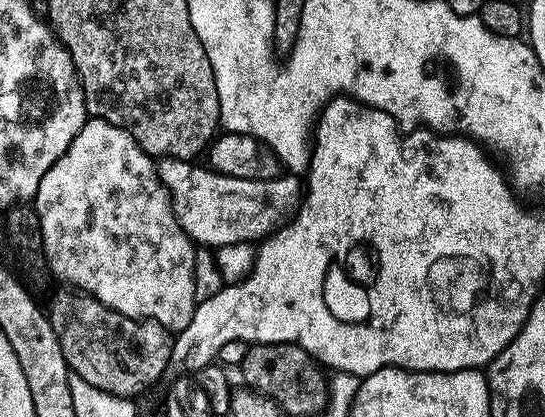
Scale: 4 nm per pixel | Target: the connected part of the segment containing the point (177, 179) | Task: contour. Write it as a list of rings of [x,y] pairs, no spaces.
[[[163,159],[157,164],[157,169],[158,178],[170,193],[170,203],[174,206],[178,224],[195,244],[207,248],[219,249],[266,237],[270,215],[274,215],[274,199],[290,203],[290,195],[294,195],[294,183],[277,183],[274,177],[266,180],[262,177],[241,179],[198,165],[184,159]]]

